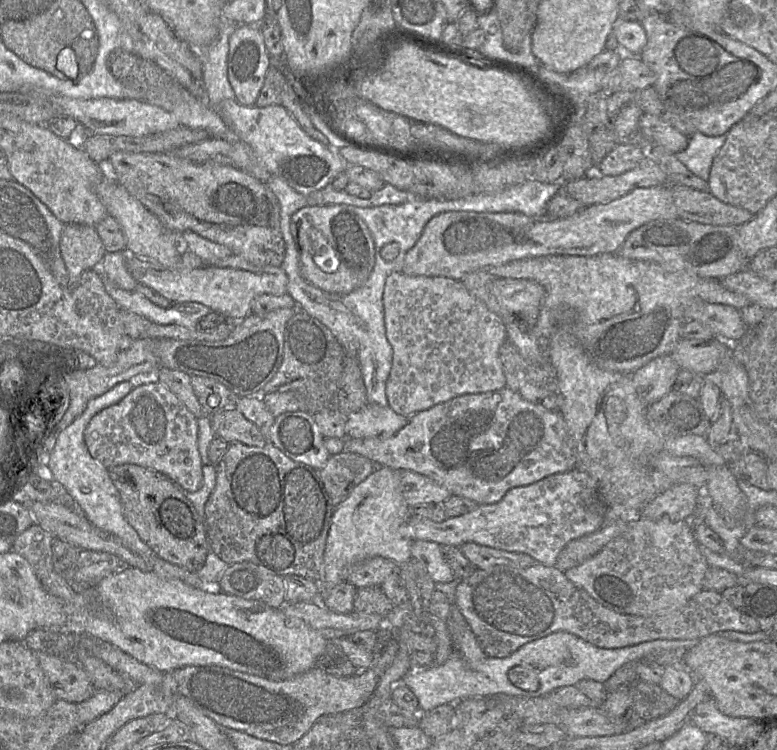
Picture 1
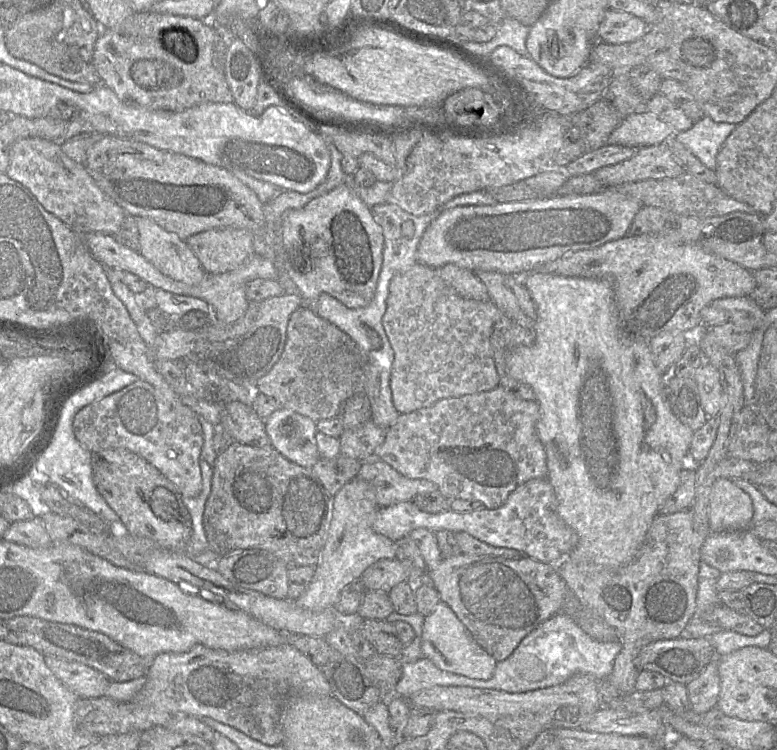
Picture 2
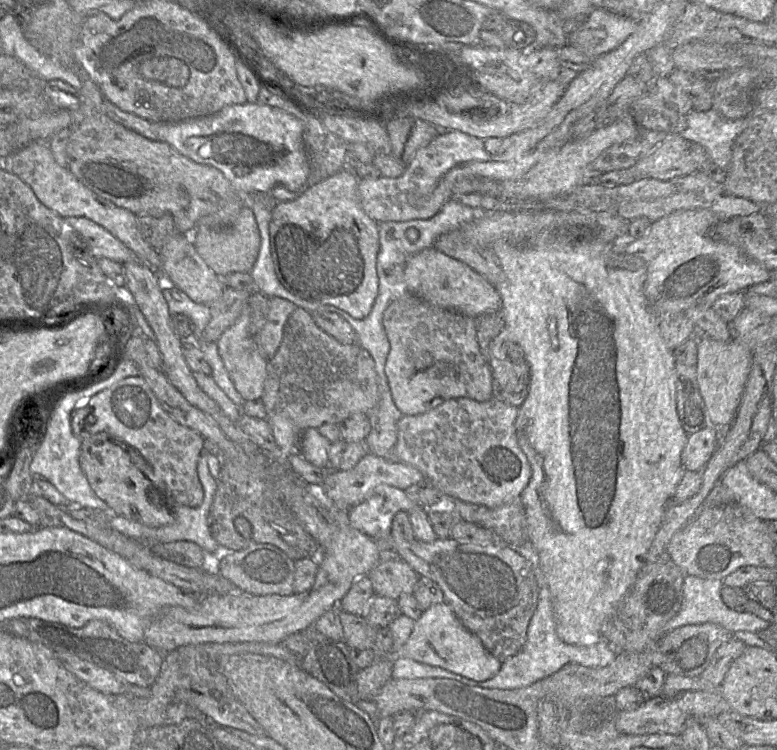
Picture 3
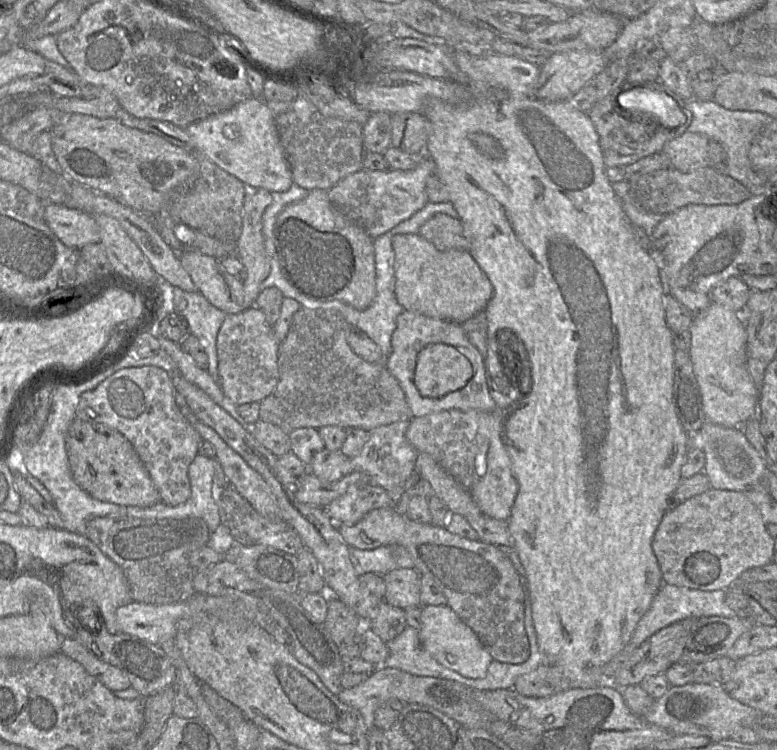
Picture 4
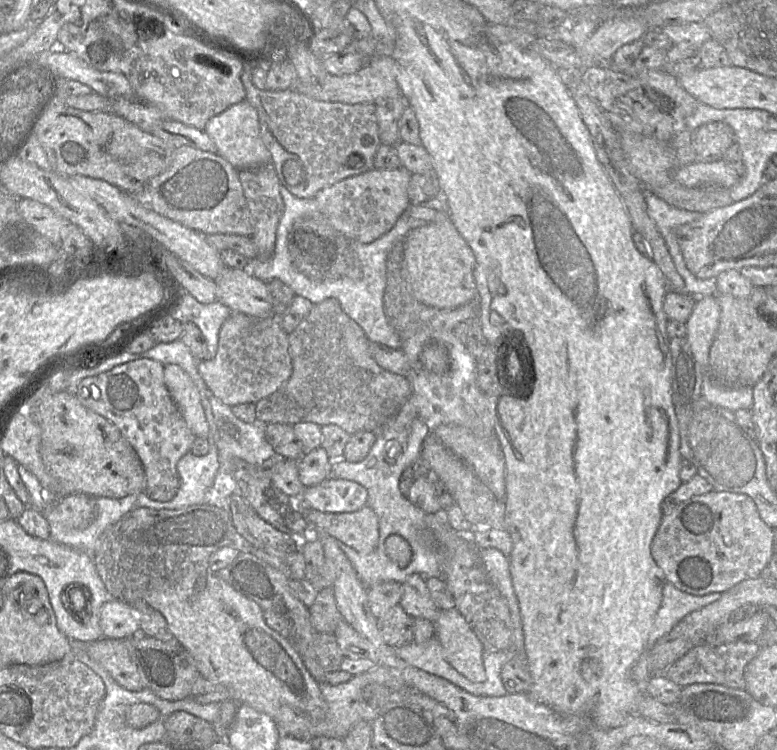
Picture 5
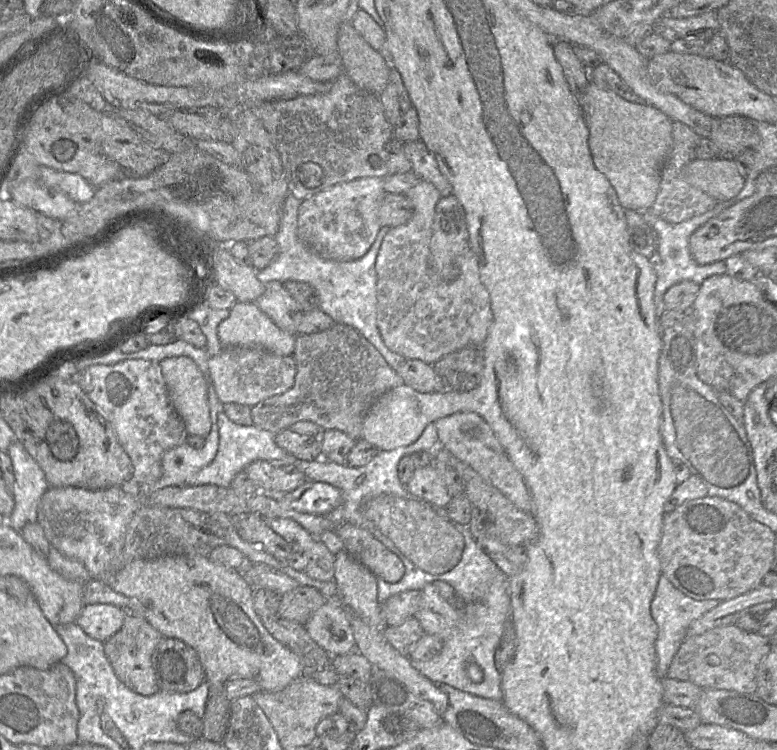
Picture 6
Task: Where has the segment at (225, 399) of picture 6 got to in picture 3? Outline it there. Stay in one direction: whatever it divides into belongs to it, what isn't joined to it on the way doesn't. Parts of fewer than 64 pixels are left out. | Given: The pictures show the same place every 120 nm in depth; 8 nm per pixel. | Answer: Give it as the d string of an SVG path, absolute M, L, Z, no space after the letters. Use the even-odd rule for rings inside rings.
M246 305L239 318L227 328L217 341L218 351L237 391L245 401L261 399L267 374L268 360L261 354L250 332L251 308Z

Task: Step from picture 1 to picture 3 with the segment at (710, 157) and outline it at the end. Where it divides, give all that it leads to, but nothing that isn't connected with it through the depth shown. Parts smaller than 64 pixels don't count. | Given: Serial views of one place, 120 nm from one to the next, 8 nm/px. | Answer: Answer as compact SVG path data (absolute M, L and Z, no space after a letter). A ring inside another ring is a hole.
M714 108L708 111L692 109L687 114L687 124L681 135L690 142L703 145L712 160L727 171L734 140L748 126L749 121L750 115L728 119Z

